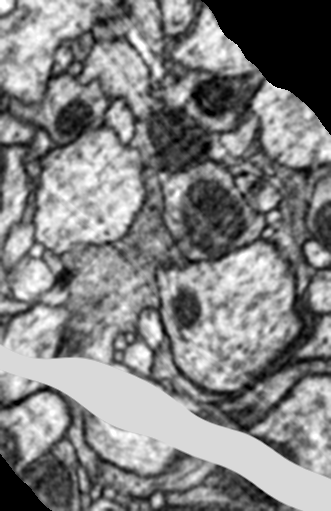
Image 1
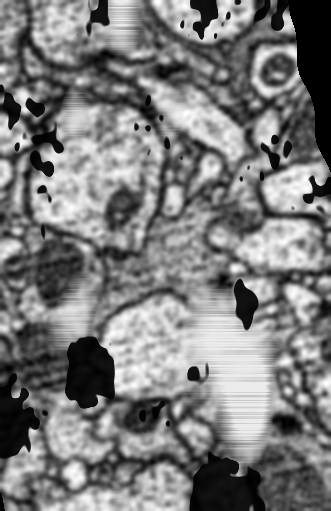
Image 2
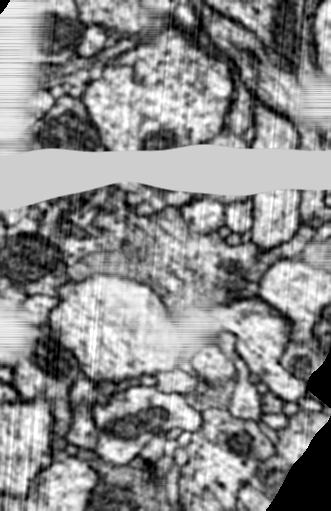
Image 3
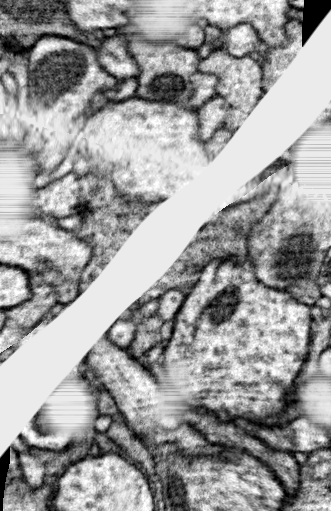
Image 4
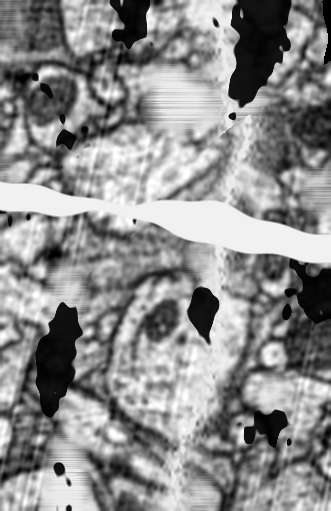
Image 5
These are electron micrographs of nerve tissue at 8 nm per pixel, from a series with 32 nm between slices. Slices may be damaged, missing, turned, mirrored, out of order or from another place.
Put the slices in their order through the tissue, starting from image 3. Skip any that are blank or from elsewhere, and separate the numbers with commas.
3, 1, 2, 4, 5

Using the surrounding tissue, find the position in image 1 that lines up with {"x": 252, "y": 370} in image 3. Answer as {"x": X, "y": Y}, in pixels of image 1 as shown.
{"x": 14, "y": 317}

